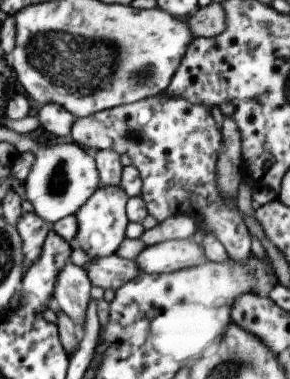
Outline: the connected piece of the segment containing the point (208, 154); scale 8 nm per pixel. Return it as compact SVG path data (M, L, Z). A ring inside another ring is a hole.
M159 94L74 119L70 137L86 151L111 149L119 156L129 156L142 182L138 196L155 222L169 216L187 215L199 220L193 236L197 244L205 234L213 234L231 260L243 264L249 258L250 234L239 210L233 200L223 200L215 186L215 160L221 148L221 131L213 122L210 110L201 104L189 104L181 97Z

